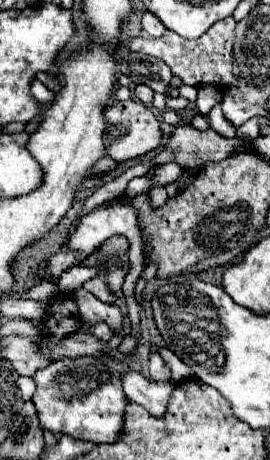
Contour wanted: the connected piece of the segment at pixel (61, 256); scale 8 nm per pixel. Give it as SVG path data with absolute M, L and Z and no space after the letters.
M109 206L109 208L95 208L91 210L83 220L81 224L77 226L77 230L73 234L69 234L69 248L71 252L57 252L53 254L47 264L41 268L41 278L45 276L51 276L53 280L57 280L61 276L63 270L79 264L83 258L91 256L101 244L105 238L111 238L115 234L123 234L127 236L130 242L129 253L129 272L125 277L122 292L125 294L126 306L129 306L129 318L131 318L131 324L139 324L139 310L137 310L137 302L135 300L135 282L139 280L139 274L141 270L145 268L143 264L143 250L141 250L141 242L139 242L139 228L137 228L137 210L133 206Z

